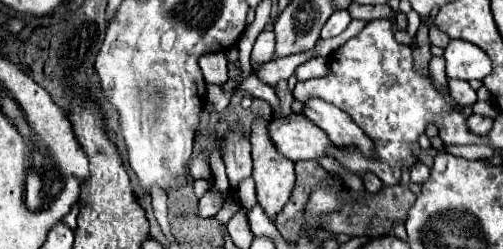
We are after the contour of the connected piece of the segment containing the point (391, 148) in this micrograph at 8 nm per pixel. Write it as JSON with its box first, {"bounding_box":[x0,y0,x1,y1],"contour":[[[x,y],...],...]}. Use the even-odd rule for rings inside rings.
{"bounding_box":[294,18,484,184],"contour":[[[390,18],[368,22],[358,36],[350,38],[344,46],[332,52],[328,60],[332,68],[330,76],[298,82],[294,88],[294,98],[300,102],[322,98],[336,104],[374,140],[376,160],[364,158],[356,148],[336,152],[336,160],[350,172],[358,176],[364,172],[374,172],[384,184],[398,184],[402,166],[412,166],[418,160],[418,136],[424,132],[426,122],[438,124],[440,138],[446,146],[484,144],[484,140],[478,140],[468,132],[460,106],[456,106],[450,96],[442,96],[430,76],[422,78],[414,72],[412,48],[396,42],[394,22]]]}

